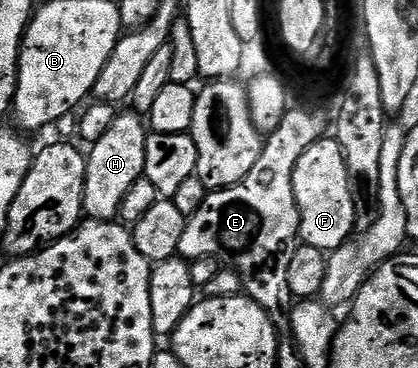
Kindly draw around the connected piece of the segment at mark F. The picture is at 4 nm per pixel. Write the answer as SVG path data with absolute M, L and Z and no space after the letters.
M335 137L319 138L294 168L294 200L300 213L299 241L323 252L331 252L347 243L356 230L354 196L350 192L350 176L346 172L346 160Z

